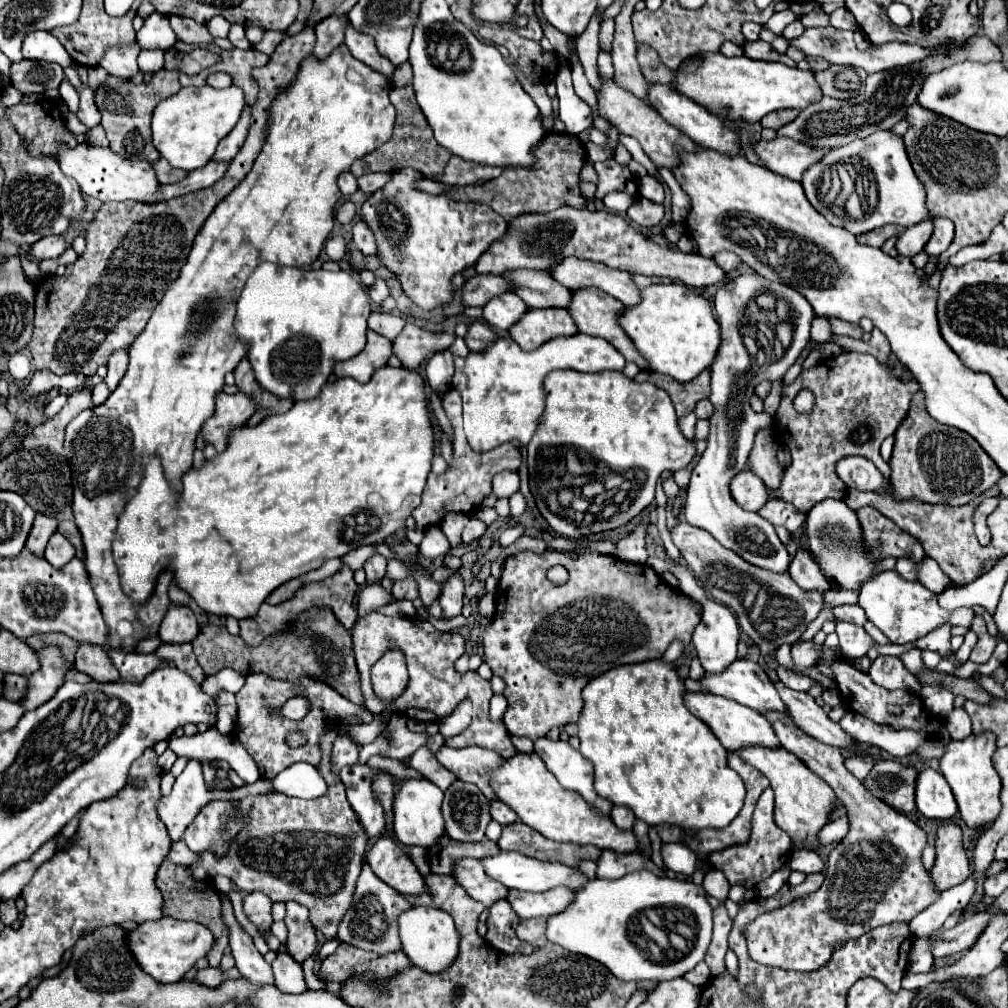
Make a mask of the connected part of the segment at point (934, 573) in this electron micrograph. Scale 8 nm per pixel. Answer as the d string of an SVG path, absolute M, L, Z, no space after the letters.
M925 557L919 565L919 583L923 583L933 593L941 593L947 585L951 585L951 579L941 571L937 561Z

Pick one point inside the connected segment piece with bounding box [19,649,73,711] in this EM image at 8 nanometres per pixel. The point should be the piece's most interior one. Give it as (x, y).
(43, 684)

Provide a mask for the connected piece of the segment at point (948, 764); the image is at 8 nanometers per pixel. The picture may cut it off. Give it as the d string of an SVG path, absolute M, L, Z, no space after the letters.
M981 733L981 735L969 735L963 741L949 741L947 751L941 757L941 773L945 775L947 783L953 789L961 819L971 829L991 825L1001 813L1001 801L999 801L1001 779L991 763L995 749L997 745L993 733Z

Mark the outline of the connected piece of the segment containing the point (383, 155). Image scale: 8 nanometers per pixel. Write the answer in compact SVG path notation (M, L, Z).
M411 85L393 87L389 91L389 97L397 109L397 123L395 123L393 137L385 145L375 149L373 153L357 159L349 171L355 177L361 177L365 173L375 173L375 171L393 173L403 167L411 167L411 169L421 171L427 179L435 181L435 177L445 169L447 161L451 159L451 153L447 149L441 149L441 145L437 145L437 141L433 141L433 131L429 129L429 123L425 121L425 115L421 113L421 109L417 109L417 101L415 101L415 93L413 93Z

